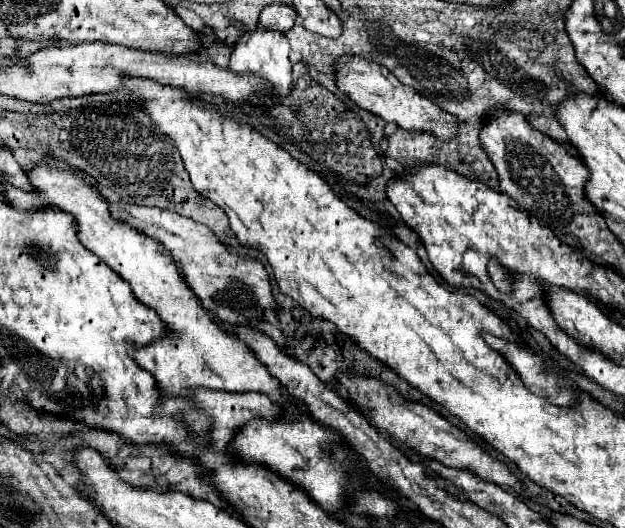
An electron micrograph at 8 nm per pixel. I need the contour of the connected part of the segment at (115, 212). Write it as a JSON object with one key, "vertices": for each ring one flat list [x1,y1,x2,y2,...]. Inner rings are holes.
{"vertices":[[109,202,109,212,115,220,133,226,137,232,157,240,165,248,169,248,173,262,179,266,183,280,197,294,201,306,217,316,225,326,233,324,249,324,251,318,261,318,265,308,277,308,271,286,267,280,267,272,257,260,241,260,235,252,229,252,225,244,203,224,193,222,177,212,137,206,127,202]]}

